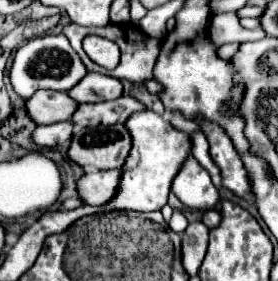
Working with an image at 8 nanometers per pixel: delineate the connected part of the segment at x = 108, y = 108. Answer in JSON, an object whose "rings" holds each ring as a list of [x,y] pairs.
{"rings":[[[121,96],[117,100],[109,102],[97,102],[97,104],[79,104],[77,112],[73,112],[71,122],[83,127],[97,125],[112,126],[121,120],[121,124],[137,110],[143,110],[143,104],[135,98]]]}

